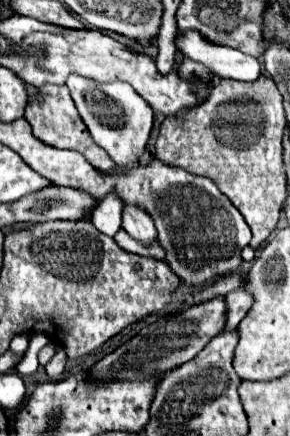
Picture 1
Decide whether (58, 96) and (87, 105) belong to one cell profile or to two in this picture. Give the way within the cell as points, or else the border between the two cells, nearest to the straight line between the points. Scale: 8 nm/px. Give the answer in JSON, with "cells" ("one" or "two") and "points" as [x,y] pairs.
{"cells":"two","points":[[66,84],[76,109],[90,132],[90,137],[92,137],[96,145],[99,145],[108,153],[112,161],[115,161],[115,166]]}

